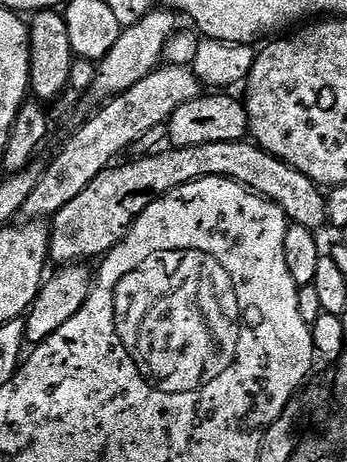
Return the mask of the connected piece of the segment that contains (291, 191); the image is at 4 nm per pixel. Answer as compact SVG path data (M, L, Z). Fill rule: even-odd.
M245 139L228 141L227 143L203 143L182 149L165 147L162 153L153 153L150 157L141 157L138 161L129 161L126 165L120 164L114 164L102 171L95 179L91 179L91 183L87 183L87 187L83 187L83 191L79 191L79 195L75 195L75 199L71 199L71 203L67 203L67 207L63 207L58 213L53 214L49 225L49 256L54 262L85 263L88 262L88 257L104 258L111 248L109 237L113 237L112 239L124 237L129 228L133 226L134 221L137 220L137 216L152 201L162 197L164 193L171 192L175 187L198 181L204 177L226 177L232 181L237 181L246 189L251 189L261 197L274 201L285 212L286 218L293 225L301 225L305 229L317 231L320 230L320 225L324 226L327 221L327 197L319 186L311 179L307 179L307 175L303 175L298 169L292 169L279 158L272 157L260 145L250 143Z

